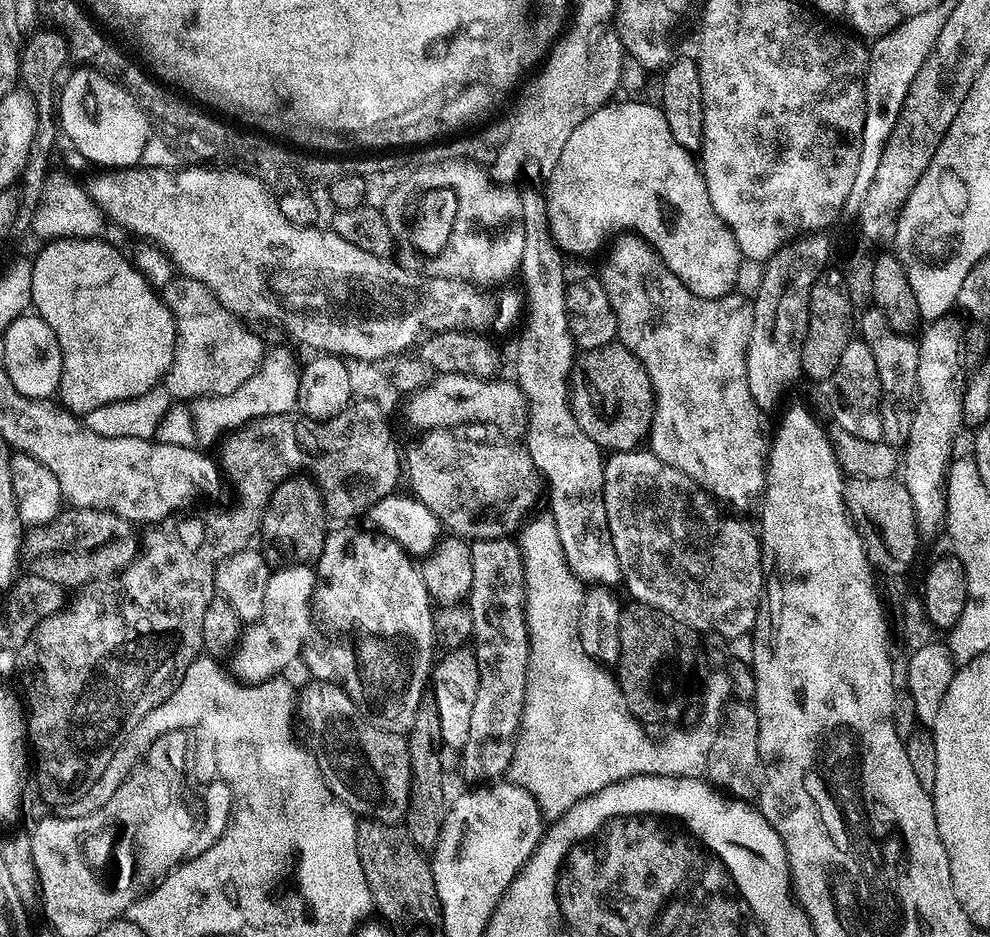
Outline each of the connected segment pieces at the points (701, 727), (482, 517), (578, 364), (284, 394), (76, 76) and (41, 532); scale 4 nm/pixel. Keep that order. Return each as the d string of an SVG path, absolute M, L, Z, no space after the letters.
M541 512L541 516L533 515L518 532L526 578L528 681L520 734L516 737L516 749L510 769L511 779L527 788L528 793L536 799L545 821L555 822L561 820L580 801L633 777L703 777L708 767L710 746L714 746L720 721L733 699L732 683L727 671L716 670L711 673L712 677L704 688L704 709L700 712L700 721L693 728L676 732L673 736L666 737L661 744L651 744L644 733L645 725L626 706L620 685L609 673L608 676L604 673L607 671L601 665L589 658L586 650L582 650L580 610L585 593L580 592L581 581L573 576L564 560L562 542L558 542L558 526L554 526L551 512Z
M436 426L425 432L428 433L426 433L421 440L414 441L413 444L409 446L408 452L406 448L406 451L402 456L402 468L406 473L406 484L408 480L409 486L412 487L409 488L411 495L415 496L417 500L423 502L424 505L426 505L428 509L440 519L441 525L443 525L447 531L448 528L452 531L449 533L451 533L453 537L463 538L465 541L471 542L474 540L494 540L503 537L505 534L515 533L517 529L525 523L526 517L529 513L533 511L533 509L531 510L532 503L536 500L536 480L538 484L538 476L533 469L532 459L530 458L528 451L523 447L513 446L508 442L499 442L500 444L479 444L476 440L463 440L462 437L455 436L455 434L452 433L455 431L449 430L444 426Z
M613 342L604 348L595 348L575 361L570 377L572 413L586 438L590 438L602 450L635 452L649 439L652 415L656 409L656 395L650 382L650 374L626 350L623 344Z
M269 351L259 370L246 378L246 382L242 382L242 386L238 386L234 394L205 398L191 405L197 445L203 446L207 441L218 439L224 433L234 433L258 421L259 413L286 412L294 408L294 393L299 386L299 380L297 369L292 369L292 360L286 353Z
M91 66L76 69L77 72L67 73L68 81L65 84L63 81L58 92L58 128L63 139L65 136L76 147L76 152L82 159L89 160L92 164L101 164L101 169L119 170L139 165L142 149L146 147L150 135L149 116L122 83Z
M65 507L48 524L35 527L22 544L22 552L32 563L31 575L46 578L65 590L79 590L96 580L107 580L127 568L138 555L137 529L126 518L93 508Z

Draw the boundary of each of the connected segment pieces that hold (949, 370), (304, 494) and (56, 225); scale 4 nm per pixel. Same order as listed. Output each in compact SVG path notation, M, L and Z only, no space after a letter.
M941 318L929 323L928 329L918 336L918 399L910 438L902 452L902 482L914 502L916 523L924 534L941 527L948 465L954 456L952 439L962 425L962 396L956 388L956 375L960 372L959 364L962 364L962 342L948 322Z
M293 474L284 479L284 487L276 493L274 501L263 509L258 532L285 556L285 561L316 562L324 554L324 516L326 520L320 485L311 475Z
M49 171L46 178L46 186L42 190L42 198L32 215L31 231L44 236L48 240L62 240L71 238L73 240L107 240L110 244L123 245L126 233L119 224L110 222L105 216L103 209L96 204L94 198L89 194L87 187L79 184L72 176L64 172Z

